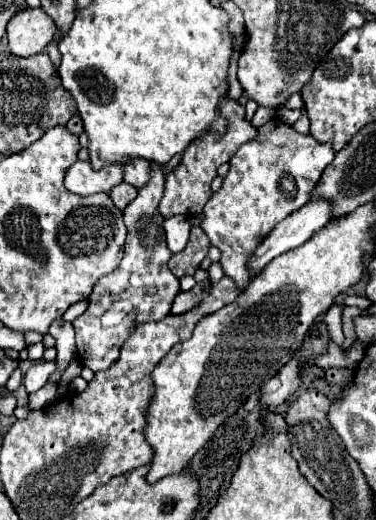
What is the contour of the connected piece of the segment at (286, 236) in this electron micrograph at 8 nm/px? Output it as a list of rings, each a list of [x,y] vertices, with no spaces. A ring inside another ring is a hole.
[[[310,200],[300,210],[296,210],[280,224],[276,224],[276,228],[258,244],[256,252],[250,256],[250,264],[248,264],[250,278],[258,276],[270,260],[274,260],[276,256],[288,250],[298,248],[308,238],[312,238],[314,232],[324,228],[332,216],[330,208],[332,208],[330,202]]]

